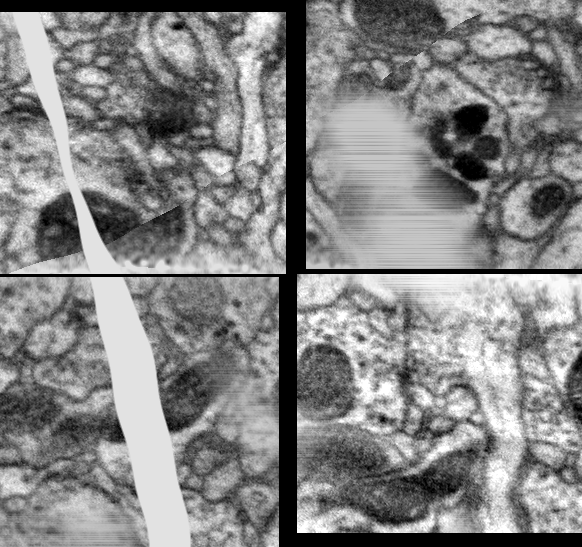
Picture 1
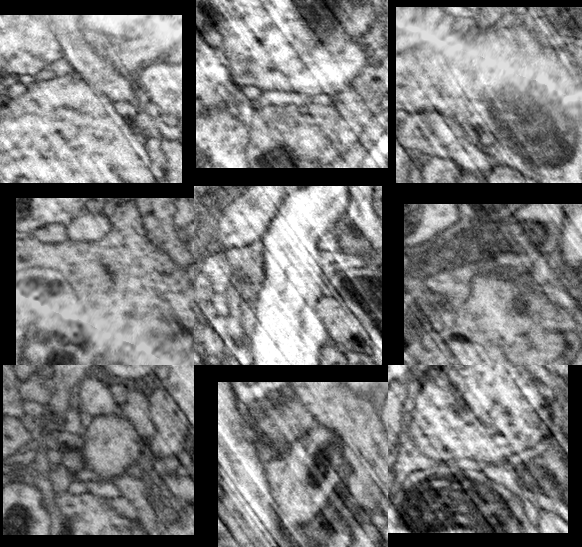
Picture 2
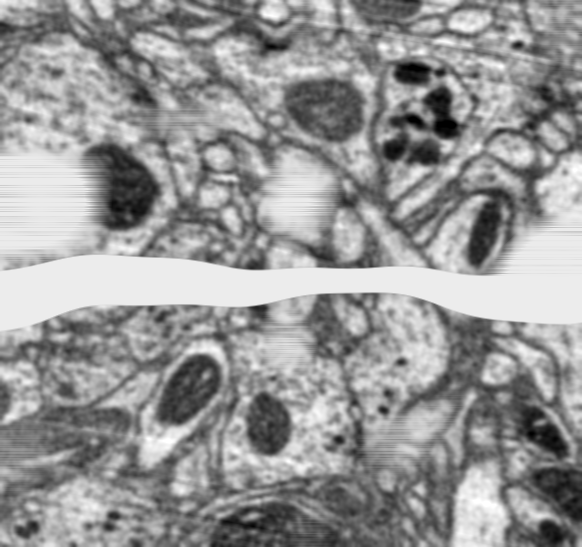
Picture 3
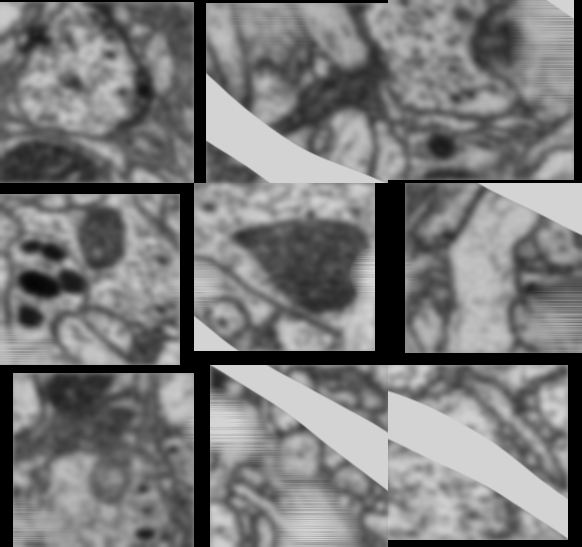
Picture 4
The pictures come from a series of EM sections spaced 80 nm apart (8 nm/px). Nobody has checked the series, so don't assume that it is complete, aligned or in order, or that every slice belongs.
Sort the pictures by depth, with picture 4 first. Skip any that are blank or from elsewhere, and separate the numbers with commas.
4, 2, 3, 1

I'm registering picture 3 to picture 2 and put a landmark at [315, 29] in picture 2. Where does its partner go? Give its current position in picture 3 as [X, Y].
[108, 206]

